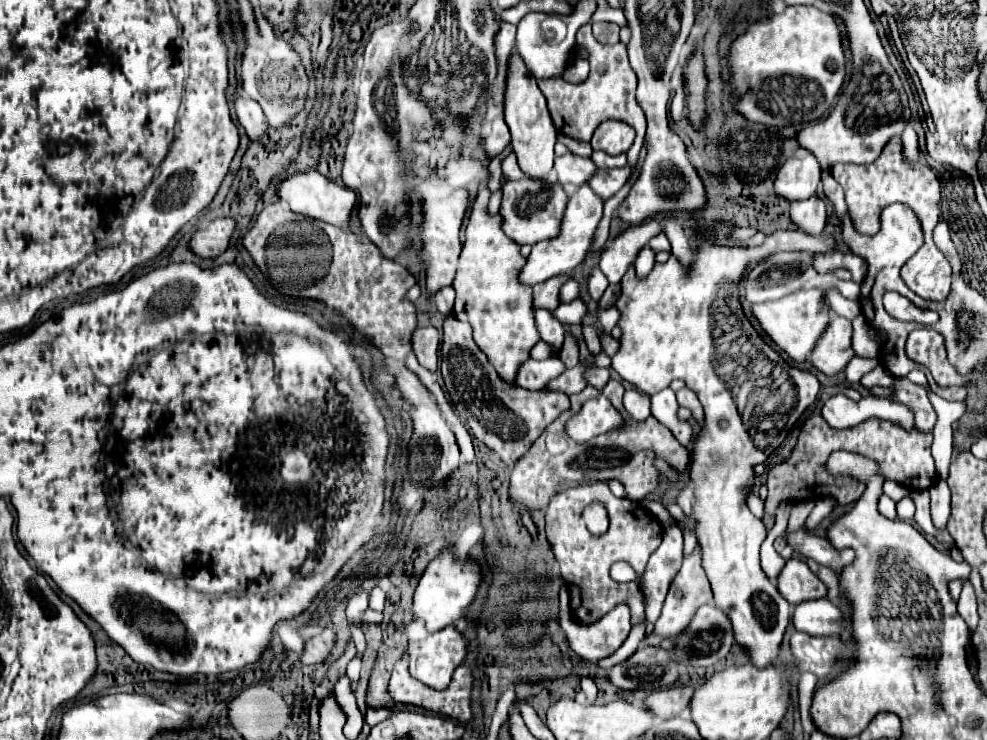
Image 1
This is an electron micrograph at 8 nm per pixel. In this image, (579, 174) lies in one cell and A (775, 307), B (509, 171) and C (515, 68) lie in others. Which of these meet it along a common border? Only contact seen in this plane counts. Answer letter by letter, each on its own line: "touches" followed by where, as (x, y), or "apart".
A: apart
B: apart
C: touches (552, 165)

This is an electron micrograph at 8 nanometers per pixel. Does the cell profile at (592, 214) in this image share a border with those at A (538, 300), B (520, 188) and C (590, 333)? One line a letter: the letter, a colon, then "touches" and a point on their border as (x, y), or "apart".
A: touches (551, 277)
B: touches (559, 229)
C: apart

